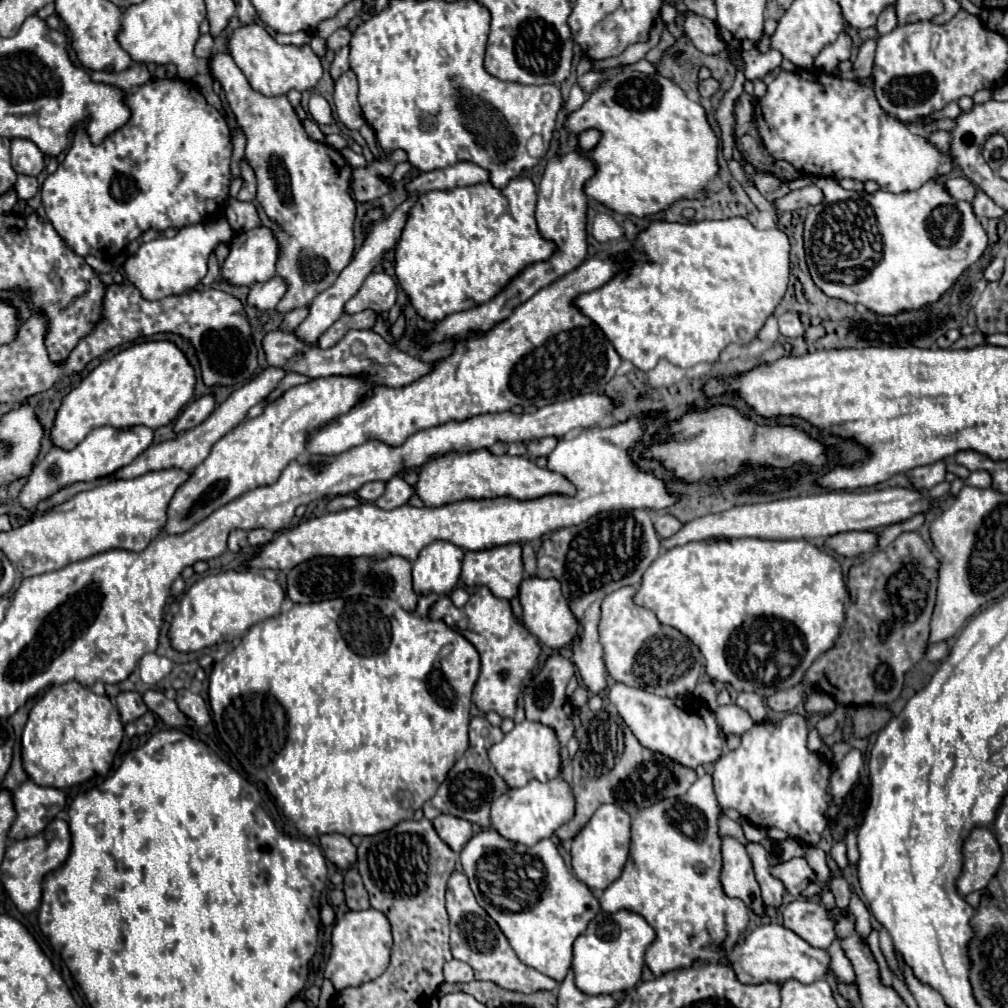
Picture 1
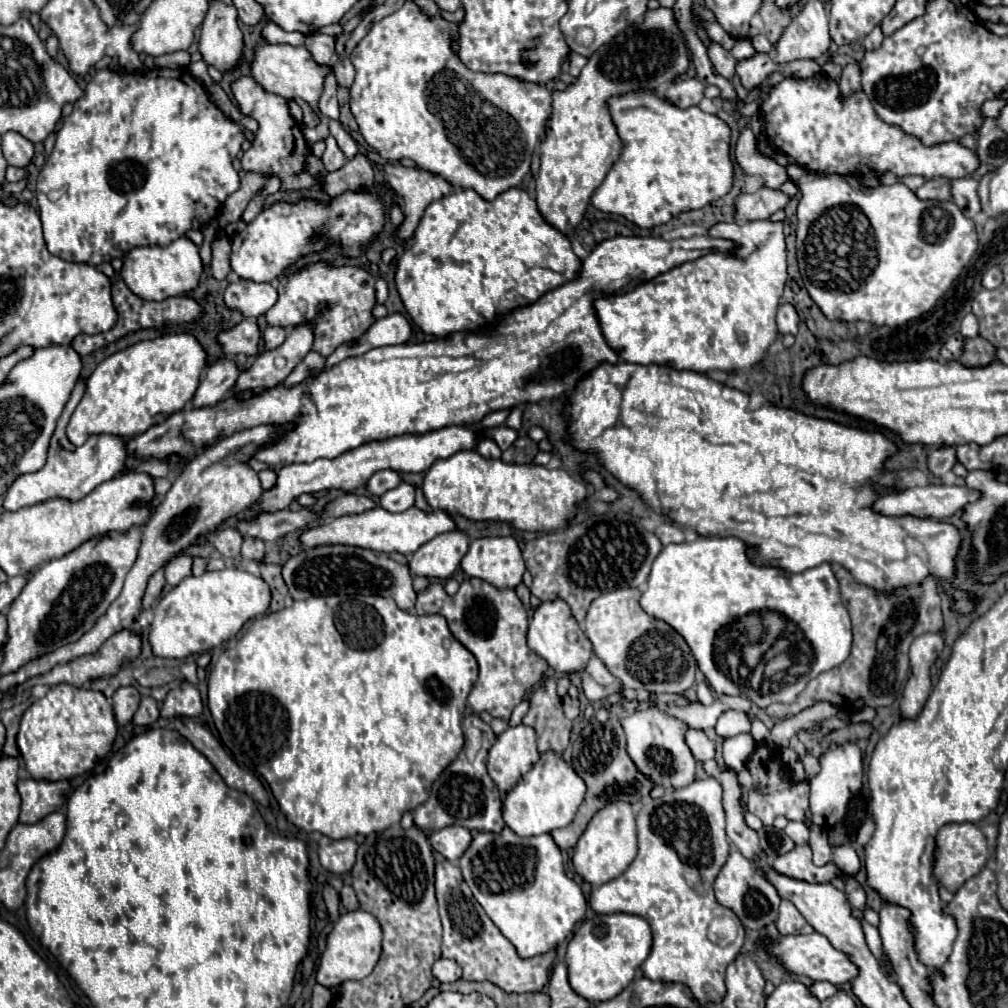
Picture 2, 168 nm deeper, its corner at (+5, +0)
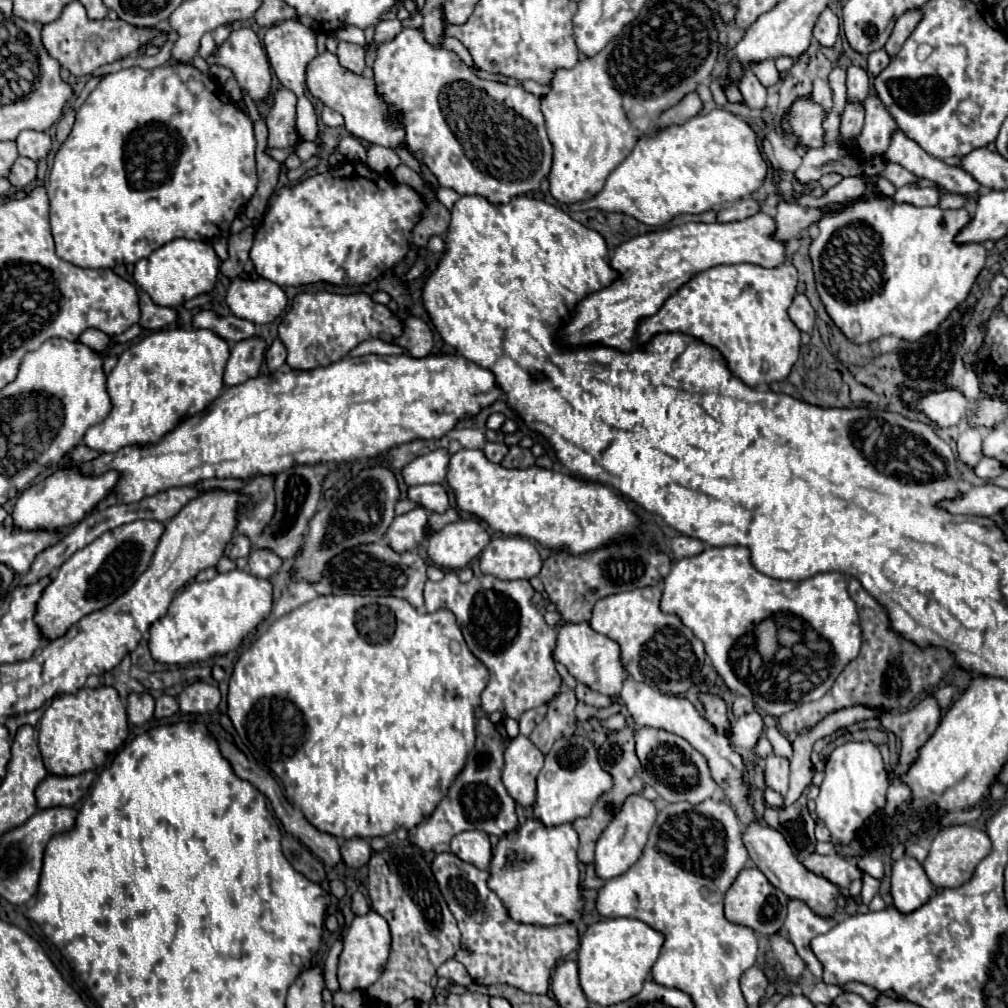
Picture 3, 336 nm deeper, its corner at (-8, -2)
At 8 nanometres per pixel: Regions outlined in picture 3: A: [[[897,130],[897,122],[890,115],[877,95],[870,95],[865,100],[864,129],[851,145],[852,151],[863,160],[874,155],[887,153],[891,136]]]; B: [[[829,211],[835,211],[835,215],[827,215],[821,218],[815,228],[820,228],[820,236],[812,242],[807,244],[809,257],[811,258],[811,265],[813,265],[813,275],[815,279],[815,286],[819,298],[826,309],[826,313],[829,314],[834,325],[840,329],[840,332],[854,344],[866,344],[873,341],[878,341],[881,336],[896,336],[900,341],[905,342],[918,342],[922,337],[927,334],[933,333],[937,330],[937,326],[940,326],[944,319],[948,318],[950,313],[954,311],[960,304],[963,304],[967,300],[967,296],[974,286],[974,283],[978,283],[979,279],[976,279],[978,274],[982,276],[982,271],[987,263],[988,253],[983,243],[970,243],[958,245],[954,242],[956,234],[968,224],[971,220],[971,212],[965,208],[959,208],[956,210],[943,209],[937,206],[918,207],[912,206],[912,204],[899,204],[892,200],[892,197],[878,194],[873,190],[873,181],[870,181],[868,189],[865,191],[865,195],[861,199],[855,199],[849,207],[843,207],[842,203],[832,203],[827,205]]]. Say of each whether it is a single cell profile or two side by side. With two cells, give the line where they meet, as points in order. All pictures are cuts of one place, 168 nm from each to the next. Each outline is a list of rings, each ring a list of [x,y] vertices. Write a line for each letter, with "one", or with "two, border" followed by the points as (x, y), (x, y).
A: one
B: one

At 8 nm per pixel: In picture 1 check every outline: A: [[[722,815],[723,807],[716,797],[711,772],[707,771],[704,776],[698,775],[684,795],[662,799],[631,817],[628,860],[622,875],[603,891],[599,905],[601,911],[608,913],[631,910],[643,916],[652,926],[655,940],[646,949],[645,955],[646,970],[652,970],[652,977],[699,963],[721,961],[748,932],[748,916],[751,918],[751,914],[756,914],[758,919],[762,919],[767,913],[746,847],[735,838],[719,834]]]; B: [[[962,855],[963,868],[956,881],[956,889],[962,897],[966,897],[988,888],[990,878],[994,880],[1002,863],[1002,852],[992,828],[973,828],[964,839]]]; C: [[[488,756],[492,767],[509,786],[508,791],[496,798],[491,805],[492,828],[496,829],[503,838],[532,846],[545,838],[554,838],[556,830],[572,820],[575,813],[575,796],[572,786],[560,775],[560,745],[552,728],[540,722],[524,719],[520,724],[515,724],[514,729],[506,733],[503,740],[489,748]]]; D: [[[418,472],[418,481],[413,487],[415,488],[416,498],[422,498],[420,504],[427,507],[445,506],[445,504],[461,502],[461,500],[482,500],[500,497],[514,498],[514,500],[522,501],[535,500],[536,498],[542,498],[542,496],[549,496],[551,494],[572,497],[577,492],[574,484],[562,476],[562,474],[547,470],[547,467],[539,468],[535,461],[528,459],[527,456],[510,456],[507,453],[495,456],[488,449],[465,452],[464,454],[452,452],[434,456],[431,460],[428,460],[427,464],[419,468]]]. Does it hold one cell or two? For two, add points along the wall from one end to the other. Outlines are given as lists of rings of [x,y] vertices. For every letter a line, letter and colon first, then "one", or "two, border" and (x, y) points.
A: two, border (723, 837), (720, 847), (721, 888), (730, 897), (738, 898), (750, 914)
B: one
C: two, border (559, 775), (555, 775), (547, 780), (533, 778), (524, 785), (509, 788)
D: one

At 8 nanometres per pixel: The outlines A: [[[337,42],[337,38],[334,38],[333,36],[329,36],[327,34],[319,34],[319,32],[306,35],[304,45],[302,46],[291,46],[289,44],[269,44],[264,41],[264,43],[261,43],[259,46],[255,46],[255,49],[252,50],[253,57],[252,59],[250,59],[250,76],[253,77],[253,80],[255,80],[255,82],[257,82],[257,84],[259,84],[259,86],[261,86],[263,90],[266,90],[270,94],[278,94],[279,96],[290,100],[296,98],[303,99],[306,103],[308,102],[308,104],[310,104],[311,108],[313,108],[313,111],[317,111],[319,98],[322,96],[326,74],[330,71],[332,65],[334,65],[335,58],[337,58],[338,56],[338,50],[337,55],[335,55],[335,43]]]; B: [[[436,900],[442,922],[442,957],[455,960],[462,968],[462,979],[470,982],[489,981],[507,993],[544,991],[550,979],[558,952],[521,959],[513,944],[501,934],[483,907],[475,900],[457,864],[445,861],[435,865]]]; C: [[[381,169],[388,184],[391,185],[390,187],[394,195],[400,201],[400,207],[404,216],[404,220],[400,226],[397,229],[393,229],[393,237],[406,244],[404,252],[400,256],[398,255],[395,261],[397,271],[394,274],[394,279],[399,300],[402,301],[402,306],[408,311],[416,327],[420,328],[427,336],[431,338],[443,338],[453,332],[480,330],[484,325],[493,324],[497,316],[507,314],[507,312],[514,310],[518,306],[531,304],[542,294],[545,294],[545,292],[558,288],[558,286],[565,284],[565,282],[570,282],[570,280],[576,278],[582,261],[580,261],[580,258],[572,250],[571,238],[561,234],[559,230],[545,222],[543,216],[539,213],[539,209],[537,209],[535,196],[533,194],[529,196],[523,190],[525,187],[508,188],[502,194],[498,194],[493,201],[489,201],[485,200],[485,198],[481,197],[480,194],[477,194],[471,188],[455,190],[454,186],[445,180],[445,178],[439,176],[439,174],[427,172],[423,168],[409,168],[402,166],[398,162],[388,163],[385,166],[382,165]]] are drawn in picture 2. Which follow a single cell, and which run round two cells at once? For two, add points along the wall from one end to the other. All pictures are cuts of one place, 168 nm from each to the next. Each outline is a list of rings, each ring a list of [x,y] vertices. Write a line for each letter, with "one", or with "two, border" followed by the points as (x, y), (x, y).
A: two, border (304, 45), (310, 56), (317, 63), (325, 64), (330, 68)
B: one
C: two, border (455, 190), (436, 199), (424, 210), (414, 228), (411, 239), (406, 244)

